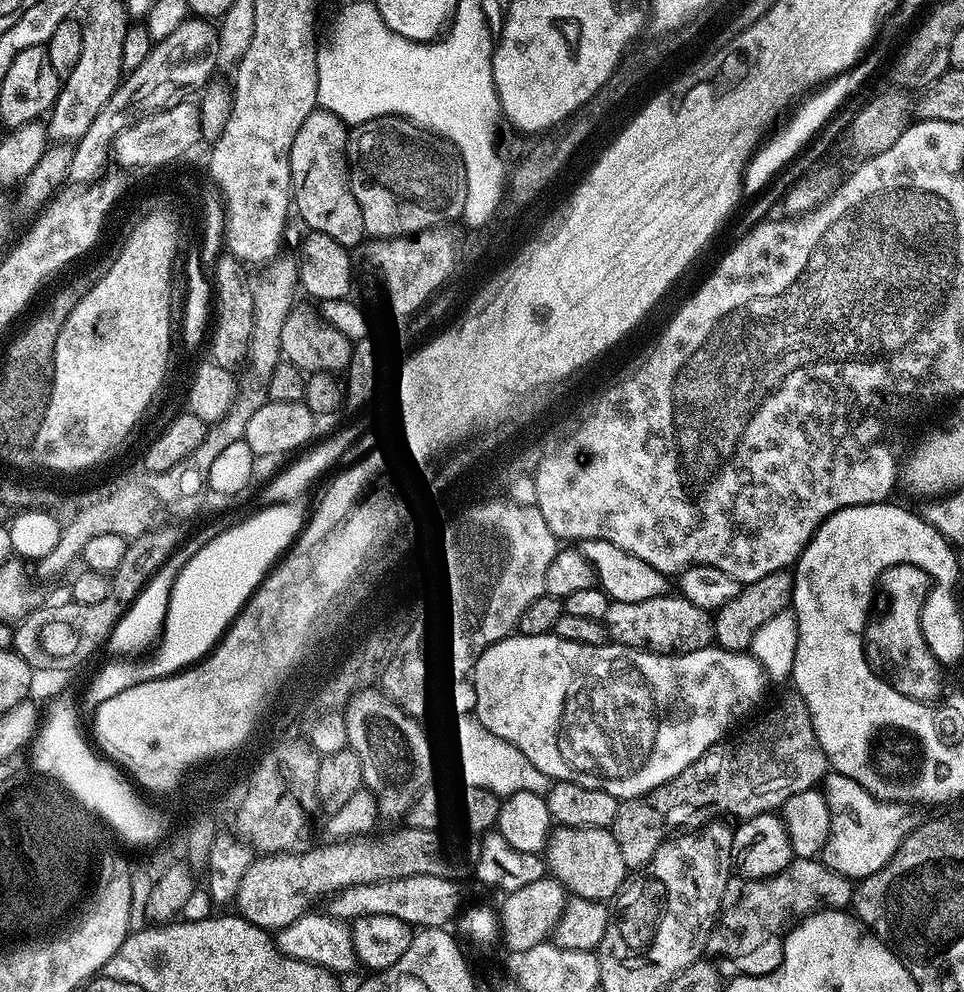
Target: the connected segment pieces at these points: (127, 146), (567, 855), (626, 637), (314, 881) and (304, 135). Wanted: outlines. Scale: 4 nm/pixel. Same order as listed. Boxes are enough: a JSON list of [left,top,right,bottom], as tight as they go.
[[110,100,199,168],[546,827,630,901],[604,594,714,654],[234,826,480,930],[290,112,366,250]]

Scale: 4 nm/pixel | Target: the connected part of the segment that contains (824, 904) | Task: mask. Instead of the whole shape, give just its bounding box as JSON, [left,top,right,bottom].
[707,859,854,956]

